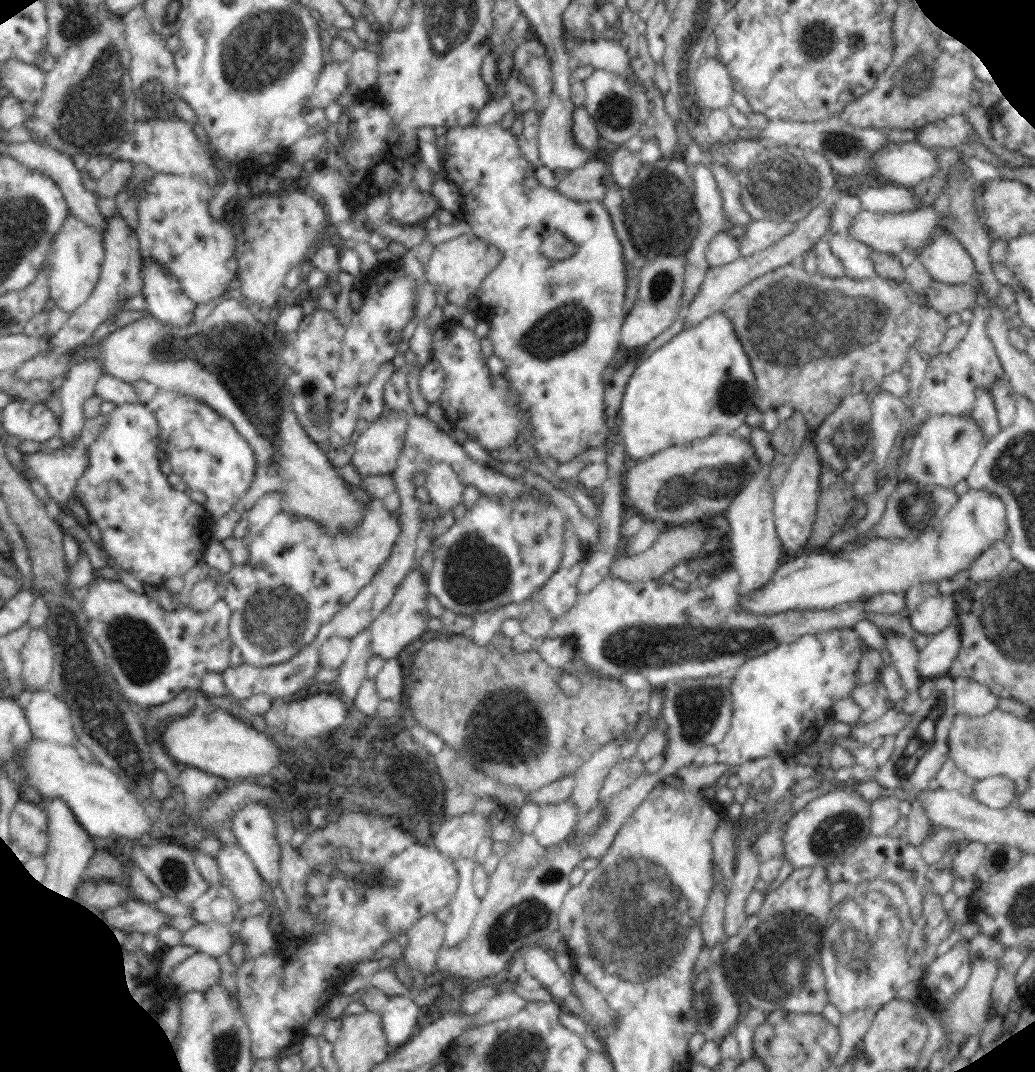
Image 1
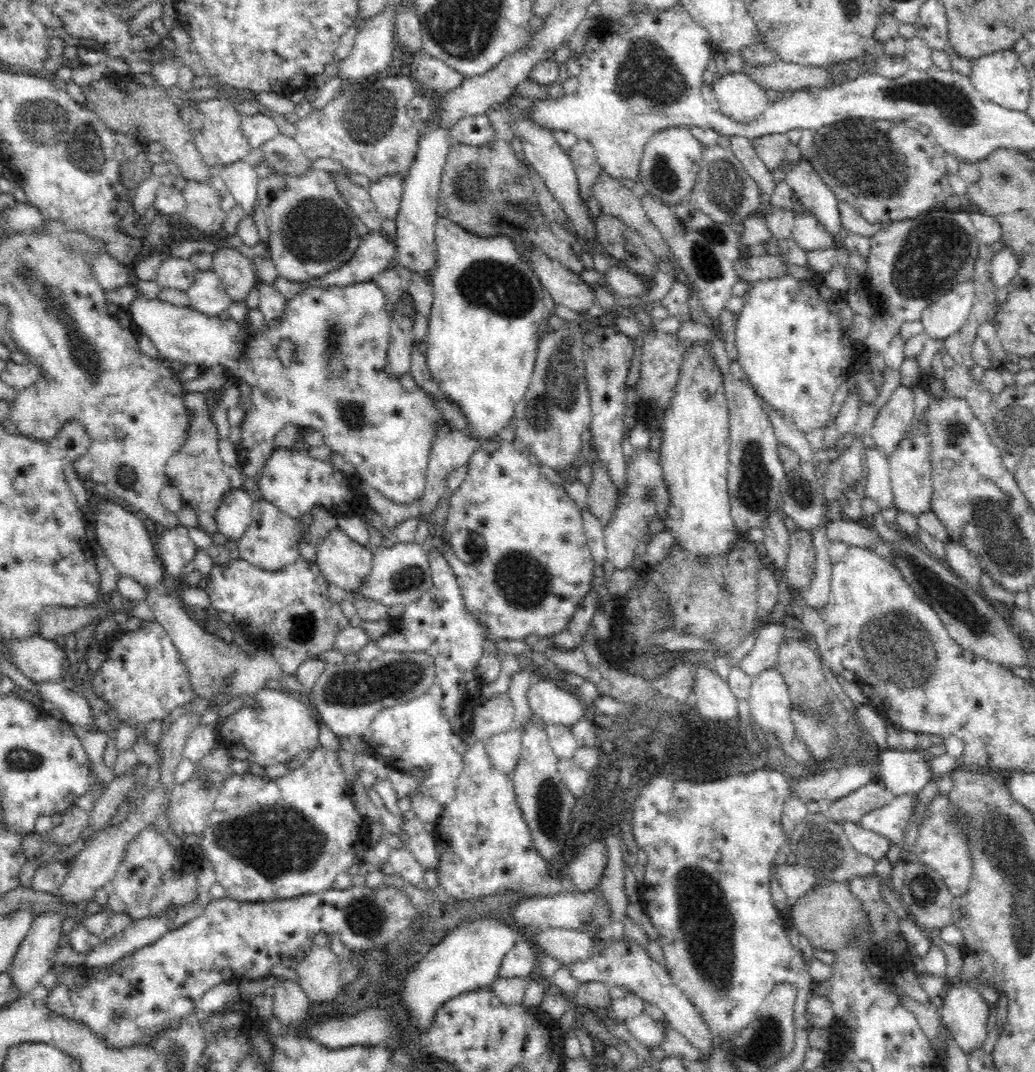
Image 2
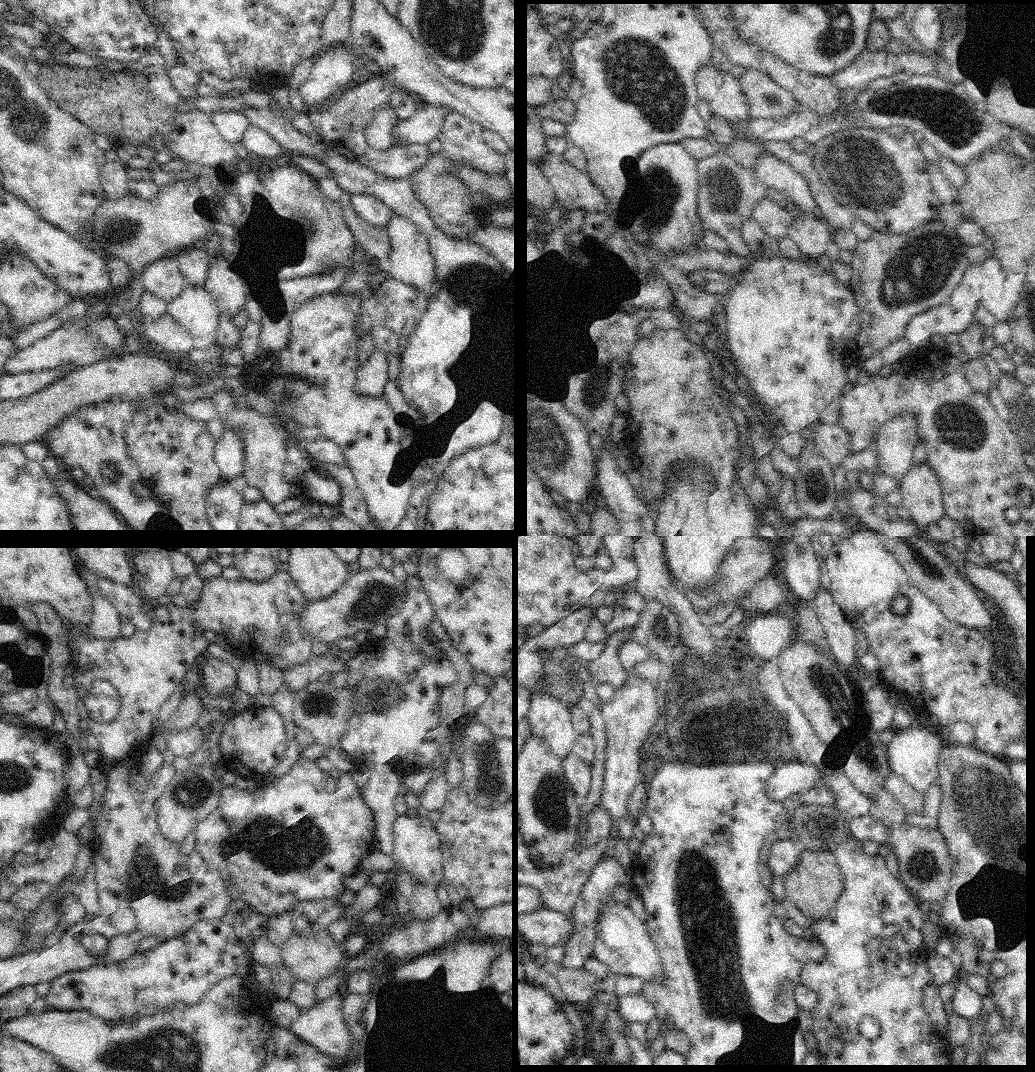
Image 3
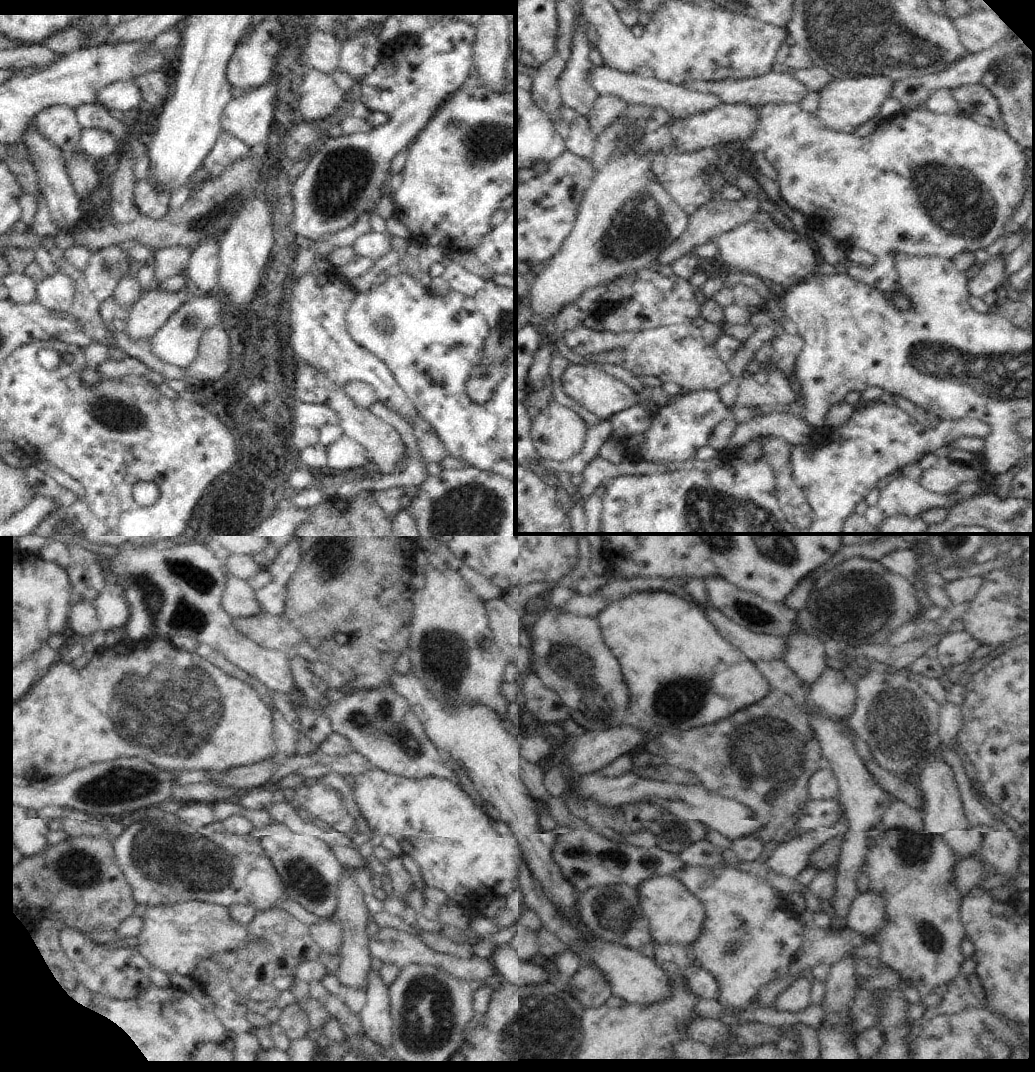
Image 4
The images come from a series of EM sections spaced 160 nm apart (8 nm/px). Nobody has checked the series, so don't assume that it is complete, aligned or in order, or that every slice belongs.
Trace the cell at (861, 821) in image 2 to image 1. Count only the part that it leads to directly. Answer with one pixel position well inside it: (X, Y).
(529, 1058)

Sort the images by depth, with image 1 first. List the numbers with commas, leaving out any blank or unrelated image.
1, 4, 2, 3

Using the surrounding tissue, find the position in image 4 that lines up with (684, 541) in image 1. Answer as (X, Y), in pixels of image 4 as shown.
(527, 688)

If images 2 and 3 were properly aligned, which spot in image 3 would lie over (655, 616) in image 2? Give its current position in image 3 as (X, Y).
(655, 601)

